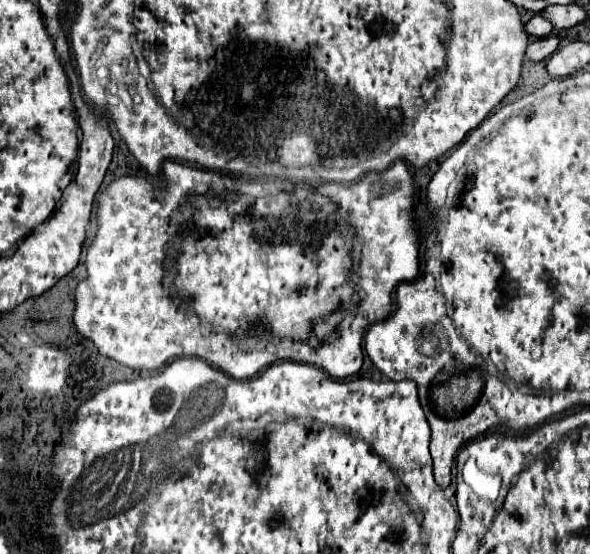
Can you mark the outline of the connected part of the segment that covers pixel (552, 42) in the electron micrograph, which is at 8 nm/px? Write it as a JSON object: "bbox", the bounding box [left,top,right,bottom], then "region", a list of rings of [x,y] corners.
{"bbox":[525,35,559,61],"region":[[[549,35],[549,37],[543,37],[543,39],[533,41],[533,43],[527,47],[525,55],[527,55],[531,61],[543,61],[543,59],[547,59],[549,55],[553,55],[557,47],[559,47],[559,37],[557,37],[557,35]]]}

